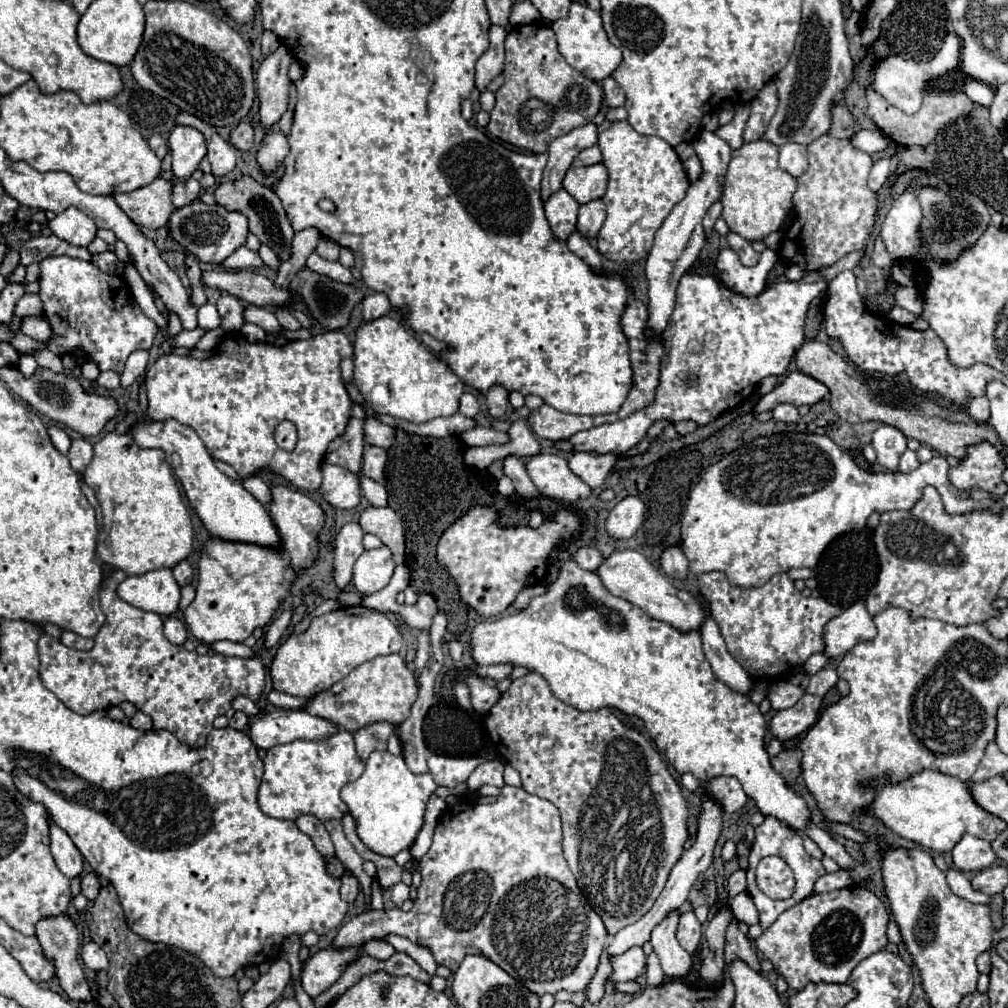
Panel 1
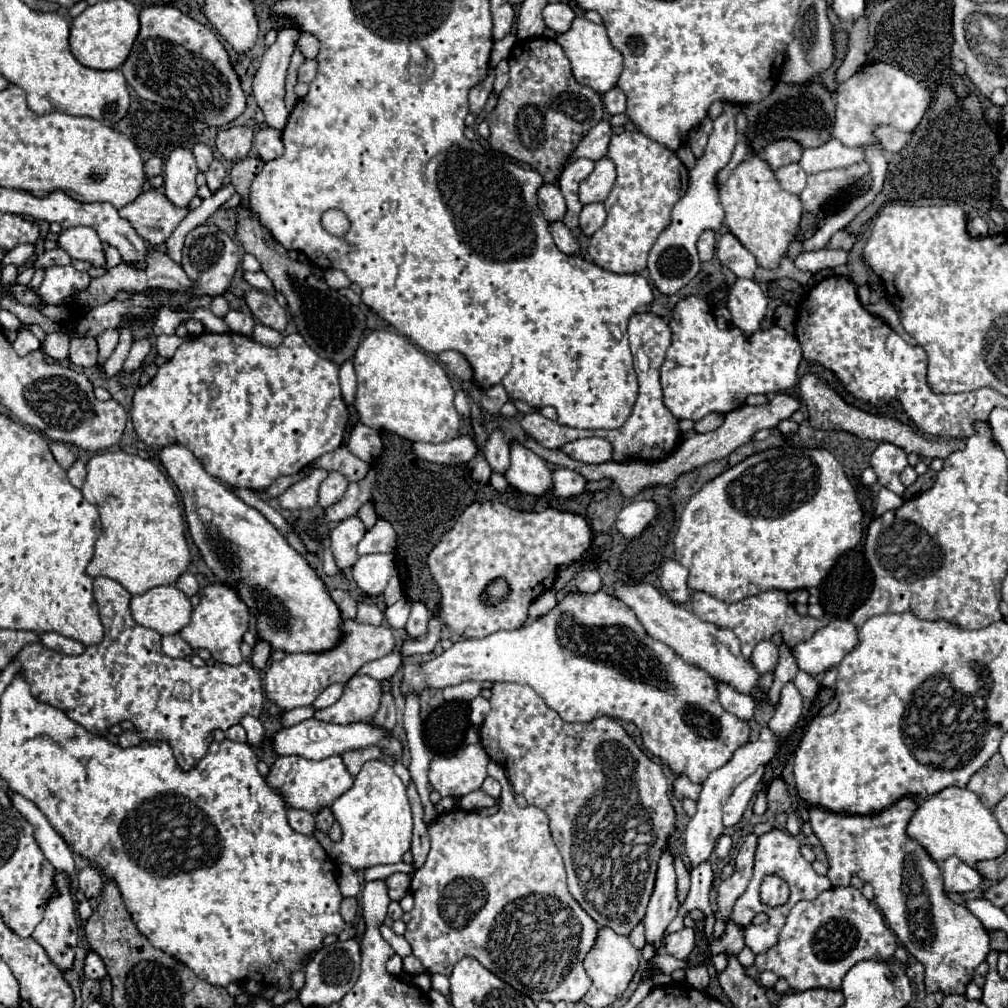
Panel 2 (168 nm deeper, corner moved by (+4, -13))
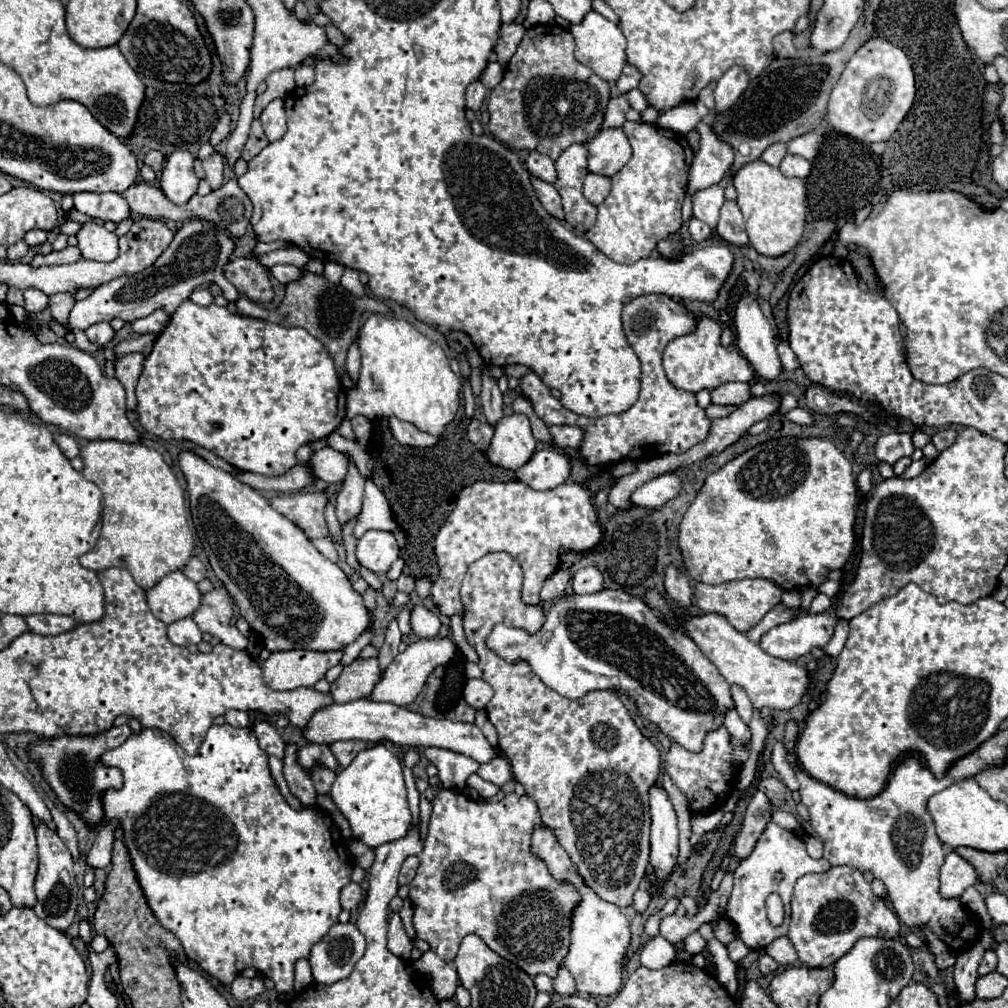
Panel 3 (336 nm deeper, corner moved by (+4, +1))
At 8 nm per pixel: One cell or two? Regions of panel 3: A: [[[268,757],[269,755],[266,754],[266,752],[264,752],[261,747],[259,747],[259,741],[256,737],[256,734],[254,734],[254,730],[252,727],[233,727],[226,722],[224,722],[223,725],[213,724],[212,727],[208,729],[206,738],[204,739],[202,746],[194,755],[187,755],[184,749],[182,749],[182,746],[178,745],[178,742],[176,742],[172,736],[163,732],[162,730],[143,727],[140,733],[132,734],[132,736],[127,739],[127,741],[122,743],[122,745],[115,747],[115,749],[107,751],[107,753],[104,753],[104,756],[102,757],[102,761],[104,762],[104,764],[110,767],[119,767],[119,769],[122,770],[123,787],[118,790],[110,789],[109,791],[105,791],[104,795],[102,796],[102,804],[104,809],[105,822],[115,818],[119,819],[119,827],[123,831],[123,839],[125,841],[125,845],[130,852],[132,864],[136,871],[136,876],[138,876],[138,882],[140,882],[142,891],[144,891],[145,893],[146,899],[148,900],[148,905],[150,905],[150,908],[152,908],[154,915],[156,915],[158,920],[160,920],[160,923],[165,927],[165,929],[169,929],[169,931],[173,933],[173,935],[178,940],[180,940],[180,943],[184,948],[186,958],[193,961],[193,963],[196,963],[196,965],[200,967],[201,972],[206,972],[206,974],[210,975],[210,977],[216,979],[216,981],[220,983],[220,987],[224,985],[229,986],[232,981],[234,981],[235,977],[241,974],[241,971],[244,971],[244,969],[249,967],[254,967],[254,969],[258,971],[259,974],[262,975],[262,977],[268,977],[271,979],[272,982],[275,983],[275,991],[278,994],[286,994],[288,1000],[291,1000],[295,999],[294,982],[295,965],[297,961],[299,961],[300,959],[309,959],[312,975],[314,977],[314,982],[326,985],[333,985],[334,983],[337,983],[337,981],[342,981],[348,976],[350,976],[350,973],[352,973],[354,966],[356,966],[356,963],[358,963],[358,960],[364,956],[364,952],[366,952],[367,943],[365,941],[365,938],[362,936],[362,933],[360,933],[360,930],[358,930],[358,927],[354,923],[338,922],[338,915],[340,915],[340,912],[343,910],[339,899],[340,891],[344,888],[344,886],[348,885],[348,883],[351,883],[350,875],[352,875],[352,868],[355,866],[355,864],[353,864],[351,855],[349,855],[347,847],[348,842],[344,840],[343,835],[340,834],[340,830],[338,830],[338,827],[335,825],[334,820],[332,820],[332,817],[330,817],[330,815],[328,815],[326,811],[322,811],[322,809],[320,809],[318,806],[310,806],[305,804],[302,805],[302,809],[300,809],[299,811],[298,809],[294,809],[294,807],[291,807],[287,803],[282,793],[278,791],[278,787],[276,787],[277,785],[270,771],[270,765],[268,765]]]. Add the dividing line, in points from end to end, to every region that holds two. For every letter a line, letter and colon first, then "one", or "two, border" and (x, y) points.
A: two, border (338, 922), (311, 947), (308, 955), (309, 958)

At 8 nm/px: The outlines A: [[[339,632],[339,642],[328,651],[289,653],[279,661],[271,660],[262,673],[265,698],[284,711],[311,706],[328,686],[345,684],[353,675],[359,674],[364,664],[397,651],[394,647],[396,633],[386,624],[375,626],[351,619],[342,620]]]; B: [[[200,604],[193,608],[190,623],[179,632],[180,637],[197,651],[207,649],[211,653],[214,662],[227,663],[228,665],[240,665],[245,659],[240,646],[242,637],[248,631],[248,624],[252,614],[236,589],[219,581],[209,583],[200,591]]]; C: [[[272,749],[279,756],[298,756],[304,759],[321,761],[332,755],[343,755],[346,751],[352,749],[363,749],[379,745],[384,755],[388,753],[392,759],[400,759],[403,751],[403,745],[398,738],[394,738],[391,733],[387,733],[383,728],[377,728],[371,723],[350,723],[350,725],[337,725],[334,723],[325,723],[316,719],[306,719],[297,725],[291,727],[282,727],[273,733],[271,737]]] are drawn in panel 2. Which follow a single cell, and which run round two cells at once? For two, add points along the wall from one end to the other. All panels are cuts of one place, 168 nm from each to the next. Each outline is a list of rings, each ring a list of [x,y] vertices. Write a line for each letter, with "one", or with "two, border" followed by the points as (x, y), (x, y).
A: one
B: one
C: one

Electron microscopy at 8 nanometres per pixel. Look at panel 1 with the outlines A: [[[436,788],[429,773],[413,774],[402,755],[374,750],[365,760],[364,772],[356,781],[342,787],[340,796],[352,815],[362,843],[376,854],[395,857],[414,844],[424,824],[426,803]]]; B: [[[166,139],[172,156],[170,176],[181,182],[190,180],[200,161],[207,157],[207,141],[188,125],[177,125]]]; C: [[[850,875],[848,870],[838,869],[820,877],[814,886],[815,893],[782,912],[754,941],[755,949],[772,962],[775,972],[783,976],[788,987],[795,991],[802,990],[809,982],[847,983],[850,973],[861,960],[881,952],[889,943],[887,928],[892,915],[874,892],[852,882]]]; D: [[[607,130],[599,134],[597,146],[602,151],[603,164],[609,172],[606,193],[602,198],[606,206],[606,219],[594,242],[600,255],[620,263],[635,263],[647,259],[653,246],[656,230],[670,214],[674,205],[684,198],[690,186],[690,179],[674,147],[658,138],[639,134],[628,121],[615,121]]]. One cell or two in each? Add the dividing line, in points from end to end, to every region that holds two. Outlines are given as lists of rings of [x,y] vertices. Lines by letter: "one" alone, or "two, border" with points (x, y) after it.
A: one
B: one
C: two, border (852, 882), (830, 891), (815, 893)
D: one

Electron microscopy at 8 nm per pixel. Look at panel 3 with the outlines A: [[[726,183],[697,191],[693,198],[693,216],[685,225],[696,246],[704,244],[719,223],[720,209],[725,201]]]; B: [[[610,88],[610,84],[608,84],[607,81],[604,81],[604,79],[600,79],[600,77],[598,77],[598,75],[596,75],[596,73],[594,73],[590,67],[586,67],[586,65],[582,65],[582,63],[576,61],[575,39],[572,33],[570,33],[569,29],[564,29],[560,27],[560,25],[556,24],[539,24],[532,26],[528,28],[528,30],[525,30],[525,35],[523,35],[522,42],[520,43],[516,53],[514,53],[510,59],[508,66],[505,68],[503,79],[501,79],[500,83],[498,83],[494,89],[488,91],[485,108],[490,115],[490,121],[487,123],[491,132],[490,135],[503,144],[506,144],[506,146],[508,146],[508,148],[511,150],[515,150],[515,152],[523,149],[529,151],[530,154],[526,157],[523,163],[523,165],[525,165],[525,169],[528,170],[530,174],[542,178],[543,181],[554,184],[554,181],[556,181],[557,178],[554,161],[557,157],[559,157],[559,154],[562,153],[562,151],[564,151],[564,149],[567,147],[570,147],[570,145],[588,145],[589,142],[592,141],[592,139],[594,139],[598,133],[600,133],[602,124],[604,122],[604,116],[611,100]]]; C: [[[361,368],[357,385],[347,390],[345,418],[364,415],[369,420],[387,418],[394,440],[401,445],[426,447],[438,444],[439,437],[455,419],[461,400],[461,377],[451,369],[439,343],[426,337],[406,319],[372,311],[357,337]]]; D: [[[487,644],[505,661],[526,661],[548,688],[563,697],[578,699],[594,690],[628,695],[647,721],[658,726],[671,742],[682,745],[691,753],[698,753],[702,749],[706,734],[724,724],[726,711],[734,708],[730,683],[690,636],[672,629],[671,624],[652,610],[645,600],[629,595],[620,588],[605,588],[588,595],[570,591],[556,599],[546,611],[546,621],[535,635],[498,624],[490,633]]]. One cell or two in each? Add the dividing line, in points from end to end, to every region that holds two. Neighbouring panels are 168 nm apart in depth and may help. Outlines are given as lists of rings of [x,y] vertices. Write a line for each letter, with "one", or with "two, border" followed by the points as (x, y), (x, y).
A: two, border (692, 216), (703, 221), (713, 231)
B: two, border (529, 151), (537, 150), (542, 152), (553, 161)
C: two, border (387, 418), (390, 415), (395, 415), (438, 438)
D: one

